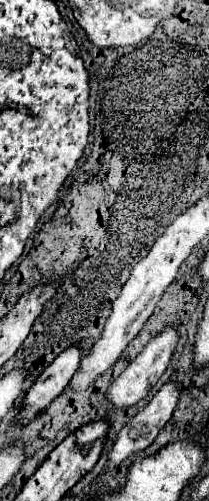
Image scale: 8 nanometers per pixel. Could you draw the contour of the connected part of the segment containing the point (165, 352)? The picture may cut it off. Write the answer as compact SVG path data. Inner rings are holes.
M169 325L169 327L165 327L165 331L161 331L159 335L155 335L147 343L147 347L129 363L129 367L113 381L113 385L107 391L109 403L113 403L113 407L121 409L121 407L131 407L139 399L143 399L149 393L149 389L157 383L157 379L165 373L165 369L169 367L169 361L171 361L171 357L175 353L177 341L179 341L179 329L175 325Z

